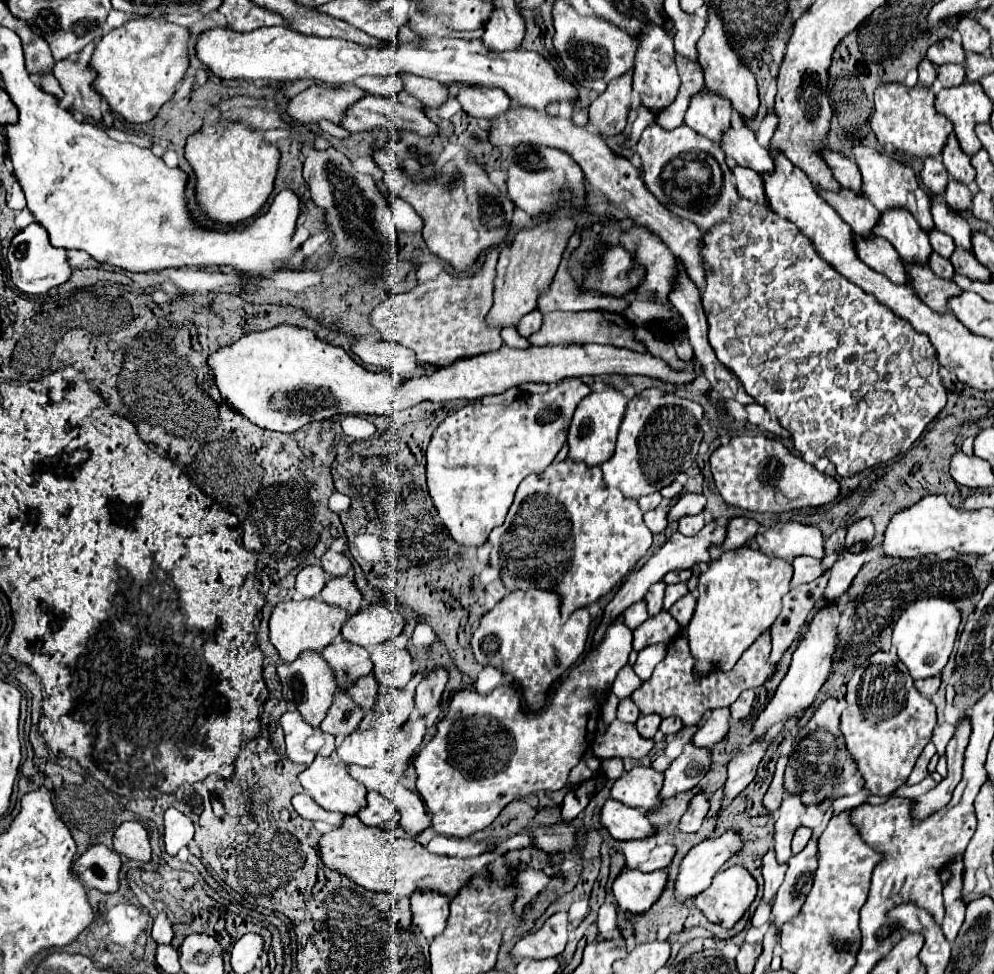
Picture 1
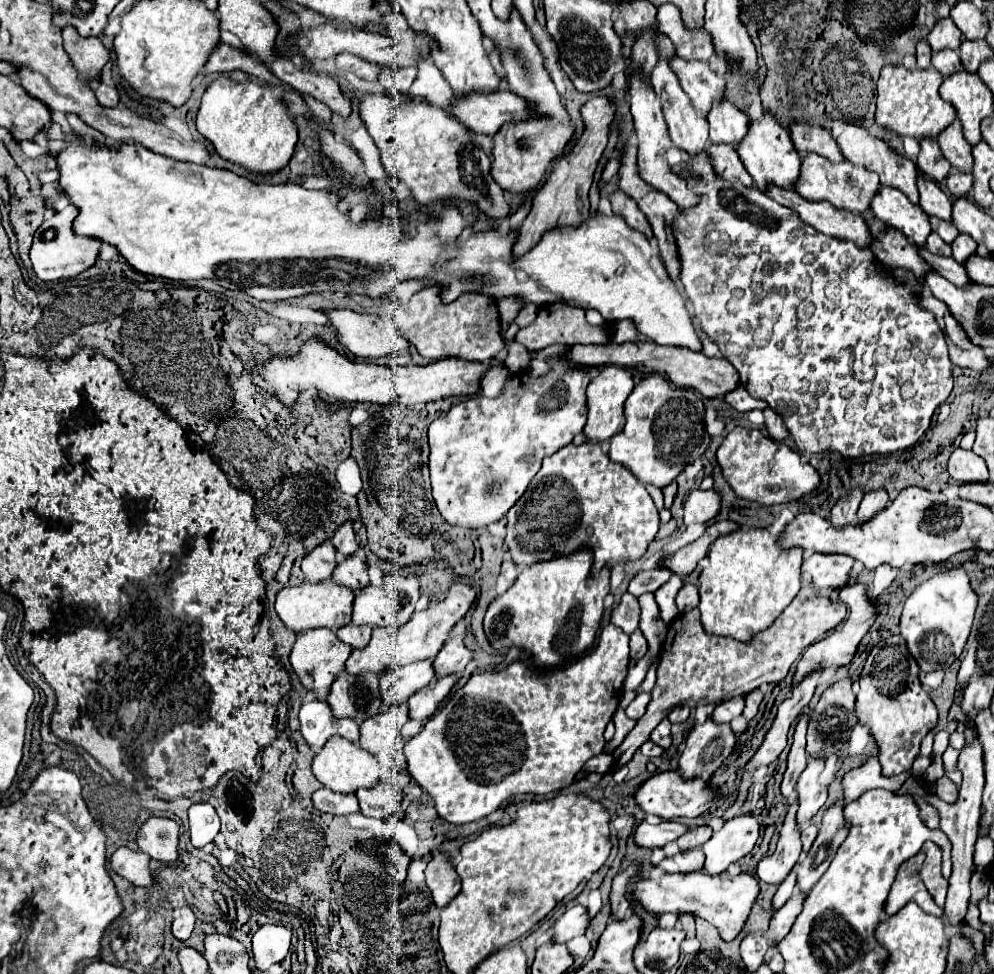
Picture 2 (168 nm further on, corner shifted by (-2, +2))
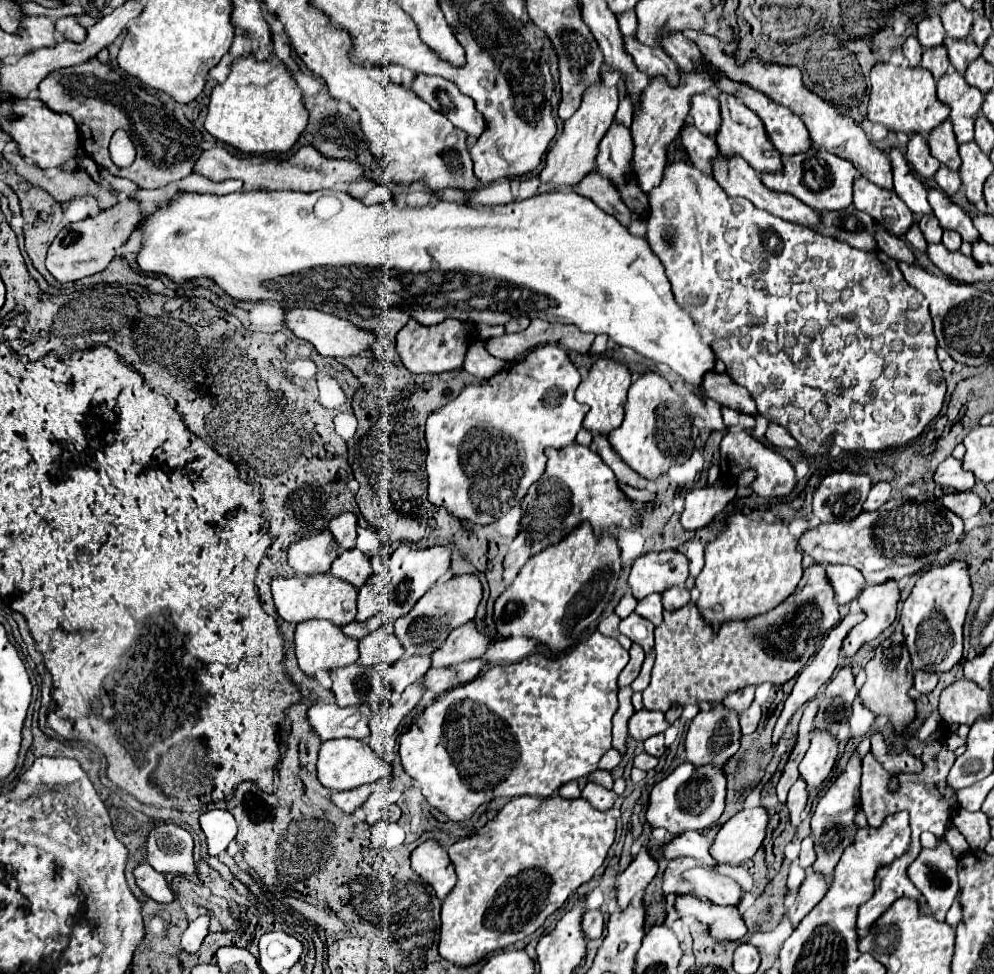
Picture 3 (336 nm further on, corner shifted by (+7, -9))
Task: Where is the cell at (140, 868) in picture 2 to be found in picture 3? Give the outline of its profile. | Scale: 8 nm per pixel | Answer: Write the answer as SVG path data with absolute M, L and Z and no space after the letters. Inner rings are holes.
M138 864L132 874L136 878L136 886L148 898L152 898L156 902L172 902L174 900L174 892L166 884L164 876L160 872L156 872L150 864Z

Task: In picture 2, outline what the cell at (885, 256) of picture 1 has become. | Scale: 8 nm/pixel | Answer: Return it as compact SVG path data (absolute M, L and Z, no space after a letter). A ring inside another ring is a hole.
M769 185L767 195L771 199L775 199L777 203L797 211L805 223L809 223L811 227L815 227L817 231L821 231L825 235L851 239L853 243L859 243L859 247L869 247L869 243L871 243L871 235L869 235L867 225L863 223L861 215L837 209L827 201L805 199L805 197L797 195L795 191L783 189L777 185Z

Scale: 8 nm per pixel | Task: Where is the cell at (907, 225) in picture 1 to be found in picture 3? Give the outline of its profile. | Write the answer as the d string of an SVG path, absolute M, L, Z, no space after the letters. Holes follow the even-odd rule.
M858 178L854 182L854 206L870 214L884 230L894 236L904 236L910 226L914 226L914 214L898 198L898 194L878 188L876 184Z

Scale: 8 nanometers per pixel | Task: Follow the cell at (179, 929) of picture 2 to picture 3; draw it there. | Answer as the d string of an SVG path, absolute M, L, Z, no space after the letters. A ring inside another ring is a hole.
M198 916L196 920L192 920L186 926L186 930L184 930L182 938L180 938L180 944L182 944L182 948L186 952L196 952L200 948L204 936L208 934L208 920L210 920L208 916Z

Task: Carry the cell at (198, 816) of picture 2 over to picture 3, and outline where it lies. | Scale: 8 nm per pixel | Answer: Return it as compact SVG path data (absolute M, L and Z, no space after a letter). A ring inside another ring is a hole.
M208 810L200 814L200 828L206 836L208 856L218 856L236 836L236 820L226 810Z

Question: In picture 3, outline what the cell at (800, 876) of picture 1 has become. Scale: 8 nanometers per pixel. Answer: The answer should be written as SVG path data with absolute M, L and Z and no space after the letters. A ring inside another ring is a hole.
M854 754L846 766L846 770L836 778L836 782L826 790L822 800L818 802L814 814L812 814L812 834L814 834L814 850L816 850L816 862L812 866L814 872L818 874L830 874L834 870L834 864L840 860L842 850L854 840L856 824L854 824L854 814L856 814L856 794L860 786L860 758Z

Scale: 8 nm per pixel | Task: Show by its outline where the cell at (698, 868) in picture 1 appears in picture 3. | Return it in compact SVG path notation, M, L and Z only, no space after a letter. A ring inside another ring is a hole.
M762 806L740 810L726 824L722 824L710 848L716 866L738 866L744 860L750 860L764 840L766 824L768 814Z

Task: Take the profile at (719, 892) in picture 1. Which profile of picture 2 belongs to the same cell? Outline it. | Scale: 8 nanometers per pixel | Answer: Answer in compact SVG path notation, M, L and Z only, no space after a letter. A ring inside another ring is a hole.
M663 873L635 883L633 897L651 913L691 913L715 925L725 941L733 941L743 929L751 907L757 899L759 883L753 875L741 873L737 877L729 873L707 875L707 873Z

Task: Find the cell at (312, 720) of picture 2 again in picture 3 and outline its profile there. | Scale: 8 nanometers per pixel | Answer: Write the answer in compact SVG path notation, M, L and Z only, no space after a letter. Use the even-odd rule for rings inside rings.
M314 704L308 710L308 722L314 734L320 740L334 740L334 738L368 738L368 718L370 708L352 706L352 708L338 708L336 704Z

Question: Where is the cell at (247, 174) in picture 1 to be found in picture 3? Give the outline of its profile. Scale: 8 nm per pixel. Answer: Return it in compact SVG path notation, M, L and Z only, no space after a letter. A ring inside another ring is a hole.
M246 56L234 60L230 66L230 76L212 90L208 114L204 120L204 130L208 130L208 134L212 134L218 142L232 146L242 156L260 156L260 154L288 152L296 144L302 130L306 128L306 122L308 122L308 112L302 104L302 90L298 88L292 74L284 68L284 64L274 56L266 62L256 62L252 56Z

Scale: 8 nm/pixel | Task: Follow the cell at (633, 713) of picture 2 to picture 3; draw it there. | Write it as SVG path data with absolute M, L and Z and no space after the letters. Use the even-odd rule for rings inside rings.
M638 710L632 714L632 718L628 720L628 734L634 740L646 740L658 732L664 732L668 728L664 714L662 712L652 712L652 710Z

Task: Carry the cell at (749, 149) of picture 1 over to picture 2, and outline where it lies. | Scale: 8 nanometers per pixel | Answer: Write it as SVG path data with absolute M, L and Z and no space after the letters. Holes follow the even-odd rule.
M727 99L715 101L707 113L709 139L713 143L739 143L747 135L747 115Z

